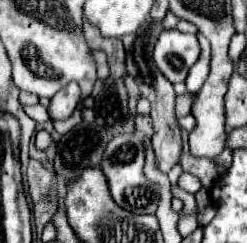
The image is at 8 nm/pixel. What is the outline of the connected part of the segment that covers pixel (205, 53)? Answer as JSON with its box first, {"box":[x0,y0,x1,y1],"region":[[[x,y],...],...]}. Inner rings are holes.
{"box":[186,32,210,88],"region":[[[198,32],[198,40],[200,40],[202,52],[200,52],[198,62],[192,66],[192,70],[190,70],[188,78],[186,78],[186,86],[188,88],[200,88],[204,84],[204,80],[208,76],[208,68],[210,68],[210,44],[200,32]]]}

